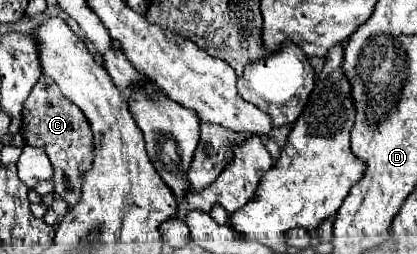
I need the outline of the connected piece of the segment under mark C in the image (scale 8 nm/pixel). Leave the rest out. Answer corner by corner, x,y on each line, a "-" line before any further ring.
42,75
26,99
20,131
28,145
42,147
46,151
54,169
56,193
68,203
68,207
74,207
82,195
82,177
90,171
94,159
92,129
86,115
70,99
62,97
62,91
54,81
50,81
50,77

